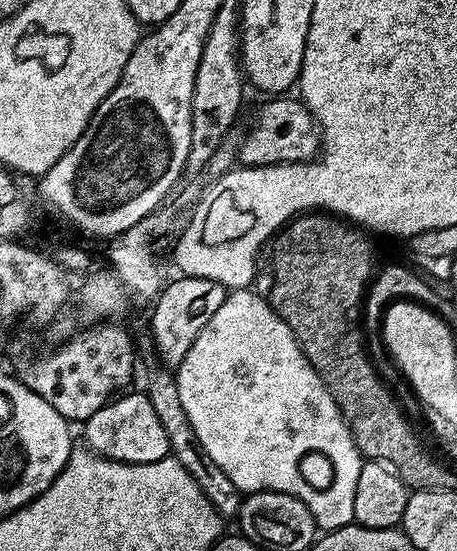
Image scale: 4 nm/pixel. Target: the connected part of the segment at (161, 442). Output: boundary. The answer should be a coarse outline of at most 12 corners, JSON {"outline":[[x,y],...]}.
{"outline":[[141,390],[86,419],[85,446],[117,463],[170,455],[164,425]]}

